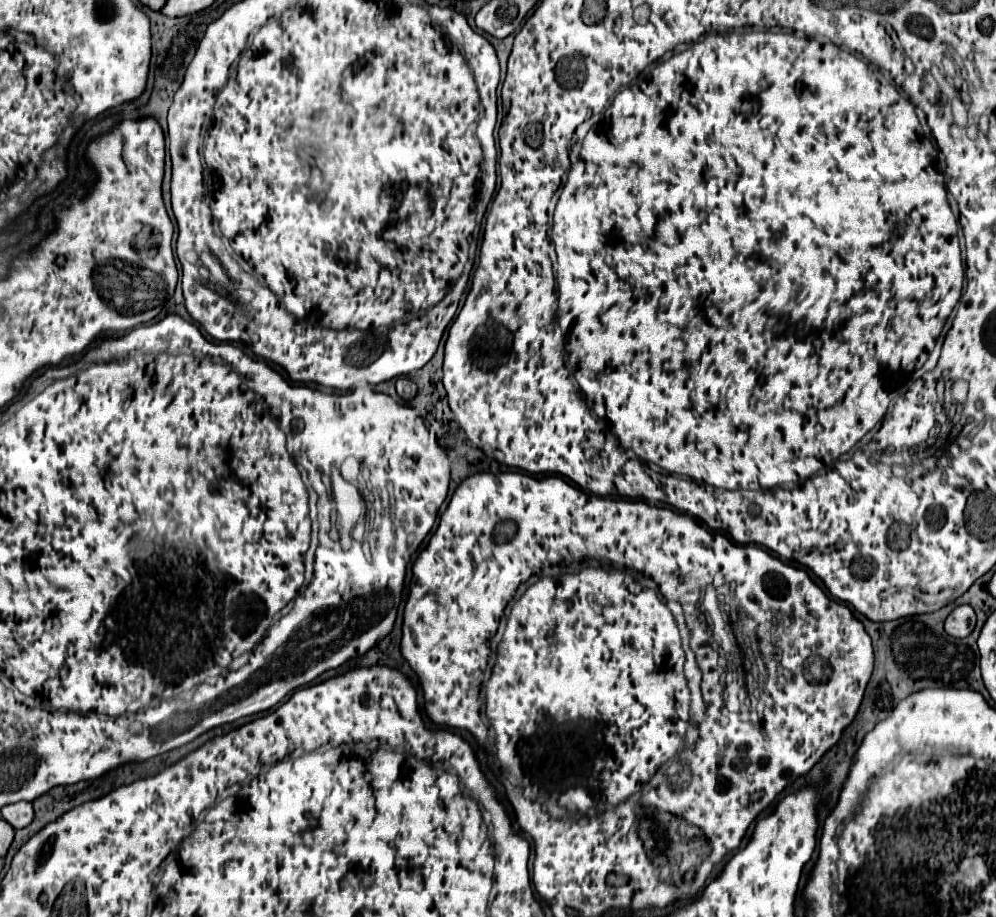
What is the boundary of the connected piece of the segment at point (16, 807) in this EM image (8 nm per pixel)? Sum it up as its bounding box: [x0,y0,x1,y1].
[1,802,35,830]

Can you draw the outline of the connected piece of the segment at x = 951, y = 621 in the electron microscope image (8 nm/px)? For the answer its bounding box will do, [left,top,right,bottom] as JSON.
[945,606,975,638]

